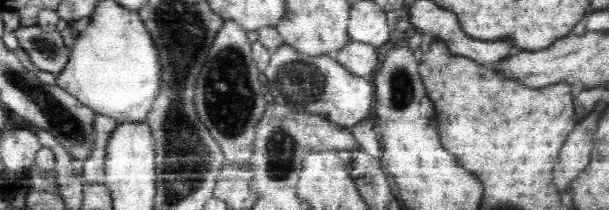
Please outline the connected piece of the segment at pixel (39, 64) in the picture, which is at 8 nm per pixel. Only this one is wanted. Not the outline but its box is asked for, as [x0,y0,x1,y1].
[16,24,71,75]

